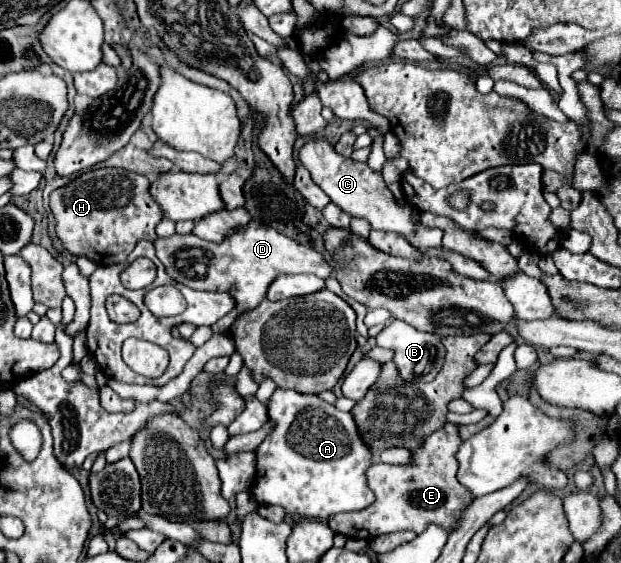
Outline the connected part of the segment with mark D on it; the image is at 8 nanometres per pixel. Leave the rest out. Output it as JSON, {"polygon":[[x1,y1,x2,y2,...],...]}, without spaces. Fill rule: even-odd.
{"polygon":[[249,222,243,230,233,236,227,236,223,242,207,242,197,238,195,234,173,234,169,238,157,238,155,242,157,258,163,262,165,272,175,278,177,282,193,288,193,290,229,290,233,298,237,298,237,306,213,324,213,332,227,332,233,320,249,310,255,308,267,294,267,286,273,282,277,274,315,274,319,278,331,276,331,266,317,254,311,246,297,244,295,240,279,234,273,228,265,228,257,222]]}

